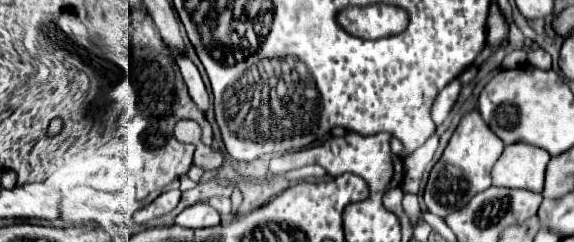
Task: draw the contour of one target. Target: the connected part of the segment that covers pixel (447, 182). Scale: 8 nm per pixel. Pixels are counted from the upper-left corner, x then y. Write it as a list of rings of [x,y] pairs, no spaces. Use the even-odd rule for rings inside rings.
[[[477,110],[465,114],[451,136],[441,160],[433,166],[427,188],[425,188],[425,204],[431,214],[445,218],[447,214],[463,208],[477,192],[491,186],[491,168],[499,160],[505,144],[483,124],[483,118]]]

